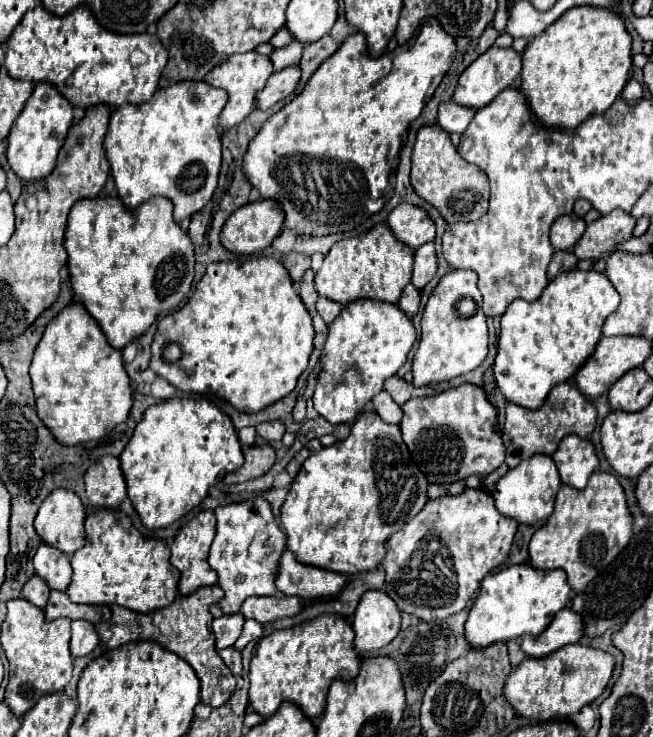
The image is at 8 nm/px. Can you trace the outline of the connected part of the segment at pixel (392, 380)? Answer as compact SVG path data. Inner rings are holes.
M393 375L385 381L385 391L395 399L395 403L405 405L409 399L413 397L427 397L427 395L435 395L433 387L415 387L411 383L407 383L401 375Z

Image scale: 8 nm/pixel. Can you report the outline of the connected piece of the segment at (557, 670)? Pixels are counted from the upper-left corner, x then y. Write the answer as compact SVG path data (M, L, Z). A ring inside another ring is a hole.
M575 643L565 645L563 649L547 655L547 657L527 657L523 659L505 679L503 695L511 707L527 719L535 721L549 721L571 717L581 711L583 705L595 701L607 687L613 675L615 659L613 655Z

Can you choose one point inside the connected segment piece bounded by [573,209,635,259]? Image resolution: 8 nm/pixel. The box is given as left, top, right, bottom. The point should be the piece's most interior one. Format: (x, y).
(603, 234)

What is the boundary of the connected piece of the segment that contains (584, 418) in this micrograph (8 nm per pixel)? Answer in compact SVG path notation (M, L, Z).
M569 381L553 387L541 409L527 411L523 407L517 407L515 403L507 403L505 415L507 419L503 427L503 443L507 449L505 463L509 467L517 467L521 461L533 457L535 453L553 455L559 441L567 435L579 435L581 439L589 439L597 421L595 405L577 389L575 383L569 383Z

